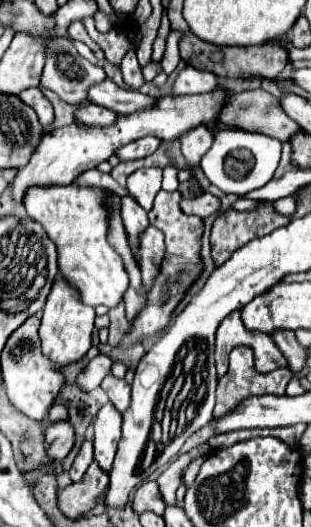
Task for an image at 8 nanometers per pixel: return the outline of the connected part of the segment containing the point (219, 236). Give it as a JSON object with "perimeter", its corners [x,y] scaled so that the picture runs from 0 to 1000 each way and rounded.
{"perimeter":[[[862,383],[836,387],[823,398],[804,402],[714,402],[682,429],[682,490],[695,493],[695,501],[720,501],[746,486],[746,478],[759,478],[759,471],[926,421],[932,414],[894,406]]]}

